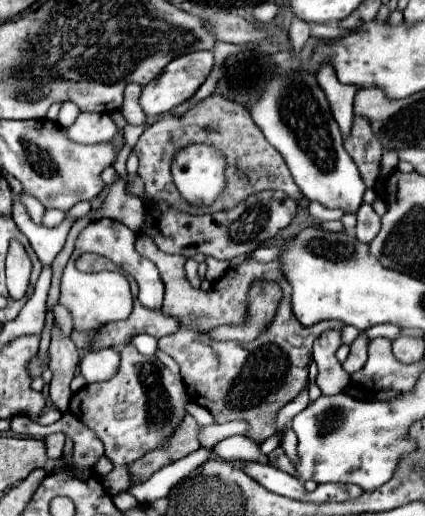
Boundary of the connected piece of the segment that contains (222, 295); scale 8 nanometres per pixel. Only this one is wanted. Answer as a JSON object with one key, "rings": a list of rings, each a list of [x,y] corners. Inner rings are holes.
{"rings":[[[139,235],[135,241],[135,249],[149,261],[153,261],[161,273],[165,283],[165,301],[161,311],[179,321],[179,329],[171,335],[159,339],[159,349],[171,355],[185,381],[189,399],[197,405],[203,405],[211,411],[217,423],[227,423],[235,419],[249,421],[251,429],[247,437],[263,443],[267,437],[275,433],[273,415],[279,407],[293,401],[307,387],[307,373],[311,357],[313,341],[329,329],[343,329],[341,321],[321,321],[313,327],[301,327],[289,309],[289,283],[279,271],[279,263],[257,263],[245,259],[243,263],[231,267],[209,293],[197,291],[185,279],[185,257],[163,253],[149,235]],[[255,279],[277,281],[281,287],[281,301],[277,305],[277,313],[273,323],[261,331],[261,335],[249,343],[241,341],[215,341],[209,339],[209,331],[219,325],[243,323],[247,317],[247,295],[249,287]]]}

